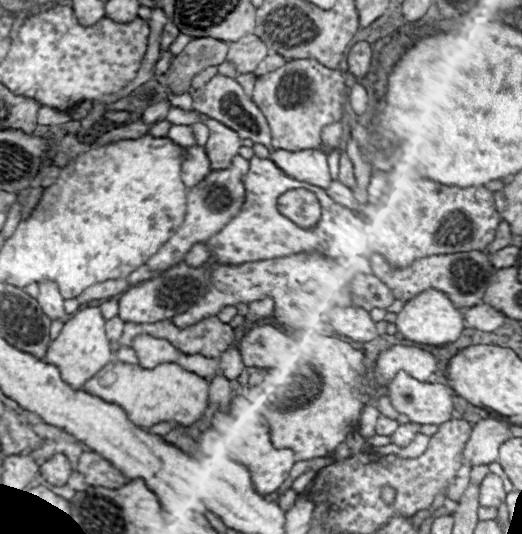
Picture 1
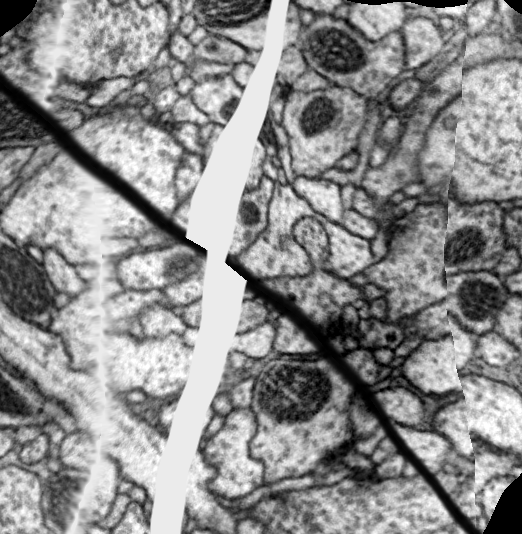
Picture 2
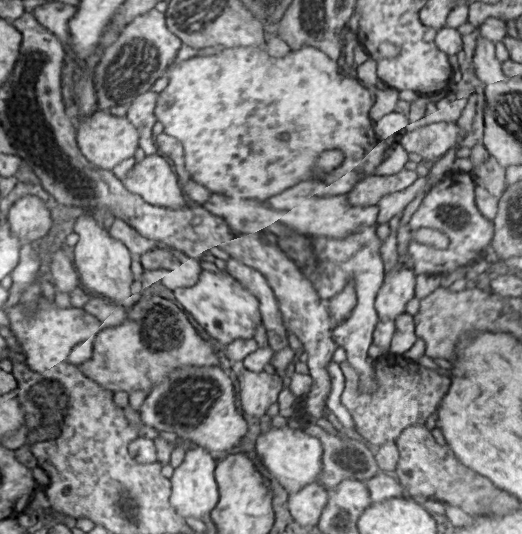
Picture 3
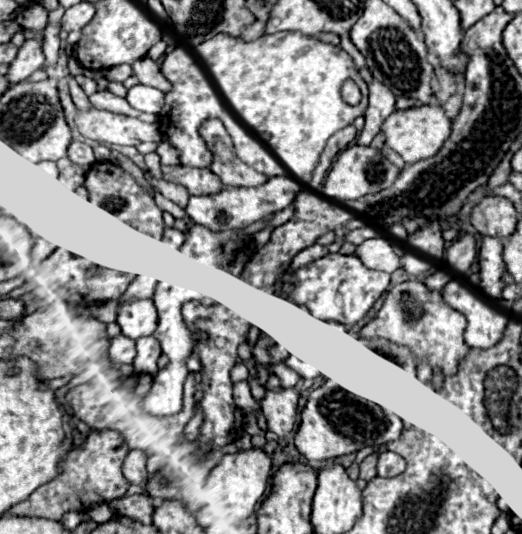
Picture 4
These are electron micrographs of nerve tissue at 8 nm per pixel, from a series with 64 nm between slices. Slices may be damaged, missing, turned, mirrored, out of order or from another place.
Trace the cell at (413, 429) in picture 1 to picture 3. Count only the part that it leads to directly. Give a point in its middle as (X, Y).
(144, 450)

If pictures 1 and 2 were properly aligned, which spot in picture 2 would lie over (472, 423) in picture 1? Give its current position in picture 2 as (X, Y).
(458, 477)

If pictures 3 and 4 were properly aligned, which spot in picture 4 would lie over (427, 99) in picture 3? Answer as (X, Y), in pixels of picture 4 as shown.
(104, 75)

